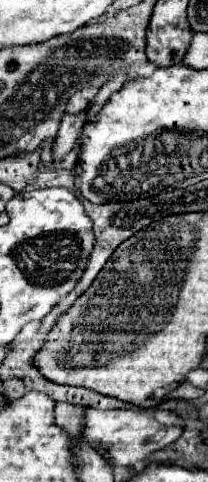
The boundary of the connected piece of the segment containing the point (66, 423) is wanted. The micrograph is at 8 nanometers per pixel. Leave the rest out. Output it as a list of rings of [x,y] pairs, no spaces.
[[[58,403],[56,405],[56,419],[62,427],[66,427],[66,431],[72,431],[72,435],[80,435],[82,431],[82,413],[84,407],[78,405],[70,405],[70,403]]]

